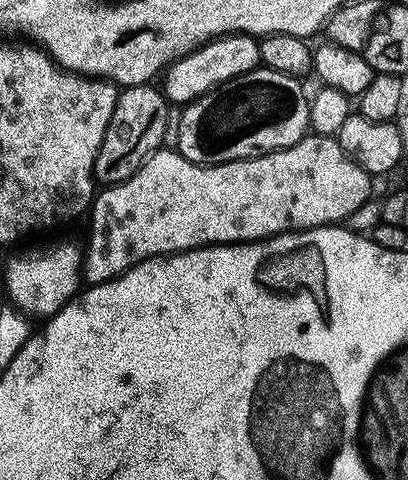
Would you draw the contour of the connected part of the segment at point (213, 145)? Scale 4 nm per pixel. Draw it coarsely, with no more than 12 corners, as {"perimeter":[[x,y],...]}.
{"perimeter":[[260,67],[183,109],[198,165],[264,157],[309,133],[300,78]]}

